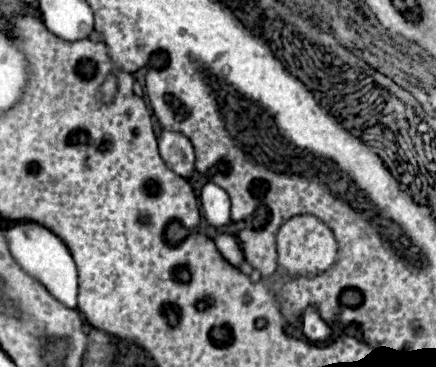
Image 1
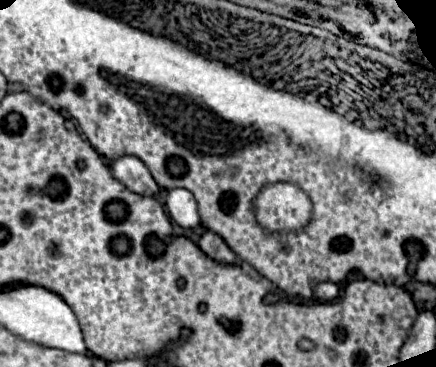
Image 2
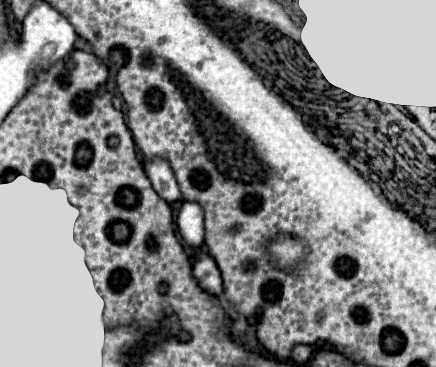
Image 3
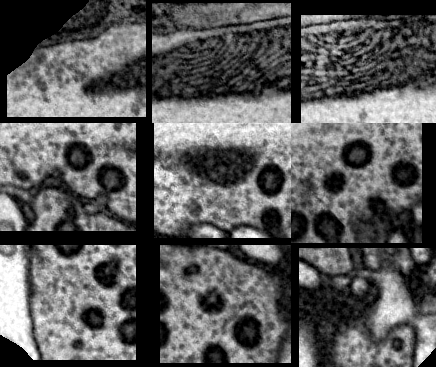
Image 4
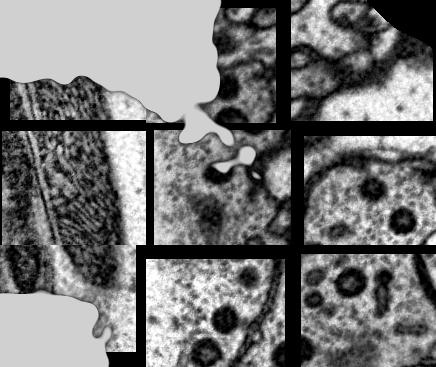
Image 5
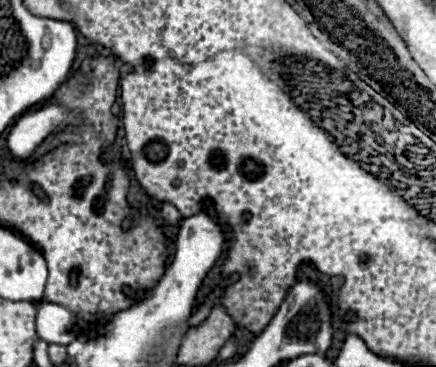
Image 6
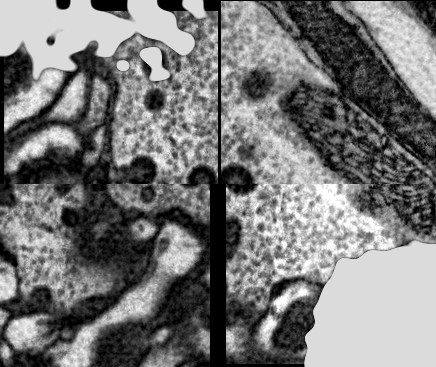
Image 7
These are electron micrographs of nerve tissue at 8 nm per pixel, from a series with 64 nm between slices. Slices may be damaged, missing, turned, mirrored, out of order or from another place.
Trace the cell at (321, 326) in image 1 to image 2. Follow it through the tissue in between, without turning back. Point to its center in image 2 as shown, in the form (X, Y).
(326, 292)

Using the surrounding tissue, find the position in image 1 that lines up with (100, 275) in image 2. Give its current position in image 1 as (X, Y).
(114, 243)

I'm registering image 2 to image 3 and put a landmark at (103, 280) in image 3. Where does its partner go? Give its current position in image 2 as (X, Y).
(122, 298)

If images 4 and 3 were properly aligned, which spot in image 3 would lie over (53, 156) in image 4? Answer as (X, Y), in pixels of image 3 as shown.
(131, 42)

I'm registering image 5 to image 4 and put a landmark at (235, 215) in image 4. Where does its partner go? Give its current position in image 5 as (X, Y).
(256, 203)

